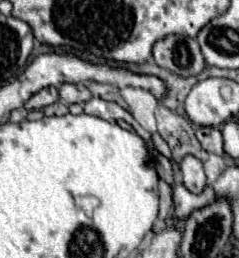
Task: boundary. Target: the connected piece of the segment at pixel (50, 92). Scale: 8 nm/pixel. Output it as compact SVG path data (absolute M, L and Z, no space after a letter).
M46 87L46 89L34 93L34 95L24 103L24 107L26 107L28 111L32 111L32 109L44 109L46 105L52 105L56 99L58 99L58 89L56 89L56 87Z

